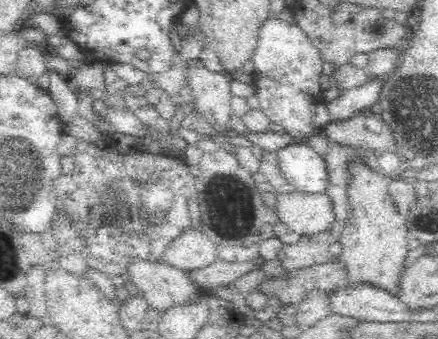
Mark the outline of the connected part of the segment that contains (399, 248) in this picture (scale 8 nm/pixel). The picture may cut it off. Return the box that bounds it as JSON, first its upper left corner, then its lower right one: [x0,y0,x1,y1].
[337,166,413,298]

